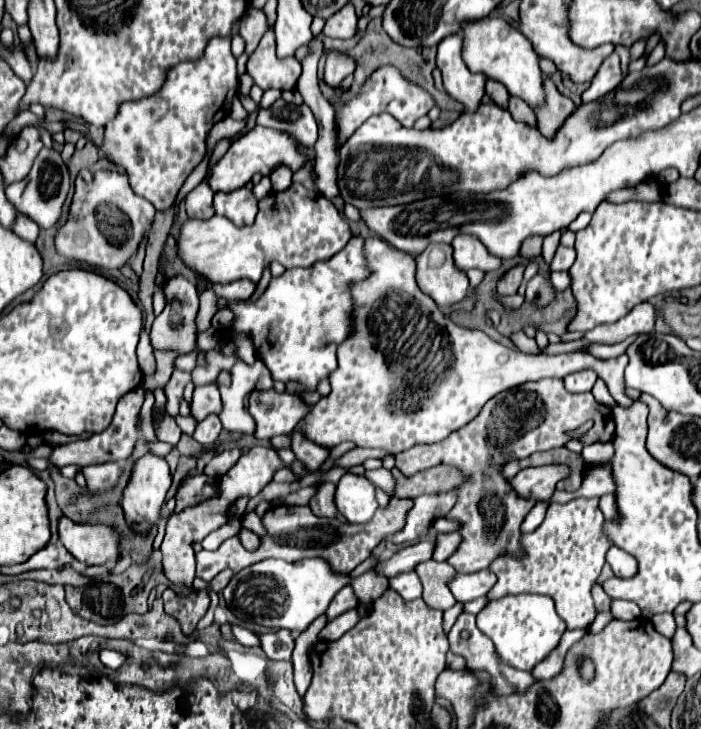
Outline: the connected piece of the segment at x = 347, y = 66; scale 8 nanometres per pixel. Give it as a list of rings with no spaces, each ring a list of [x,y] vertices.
[[[328,51],[328,59],[326,59],[326,67],[324,67],[324,81],[330,85],[330,87],[340,87],[340,83],[352,75],[356,69],[356,63],[338,53],[338,51]]]

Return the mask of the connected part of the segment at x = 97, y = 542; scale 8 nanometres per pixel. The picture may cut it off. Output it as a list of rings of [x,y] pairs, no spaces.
[[[60,517],[58,521],[58,535],[66,551],[84,565],[104,565],[108,559],[118,559],[118,533],[108,525],[80,525],[68,517]]]

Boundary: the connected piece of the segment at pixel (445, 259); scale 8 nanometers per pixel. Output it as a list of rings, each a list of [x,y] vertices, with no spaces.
[[[428,245],[428,249],[416,257],[418,285],[430,295],[440,309],[446,309],[468,295],[468,277],[456,269],[450,245]]]

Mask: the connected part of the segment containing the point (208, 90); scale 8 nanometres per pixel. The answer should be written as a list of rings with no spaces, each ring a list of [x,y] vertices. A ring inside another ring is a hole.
[[[212,39],[200,61],[180,63],[168,71],[168,79],[158,95],[120,107],[116,119],[106,125],[102,151],[108,153],[114,165],[126,169],[130,185],[140,197],[148,199],[158,211],[168,211],[186,177],[204,159],[208,131],[214,123],[230,115],[238,85],[230,39]]]

